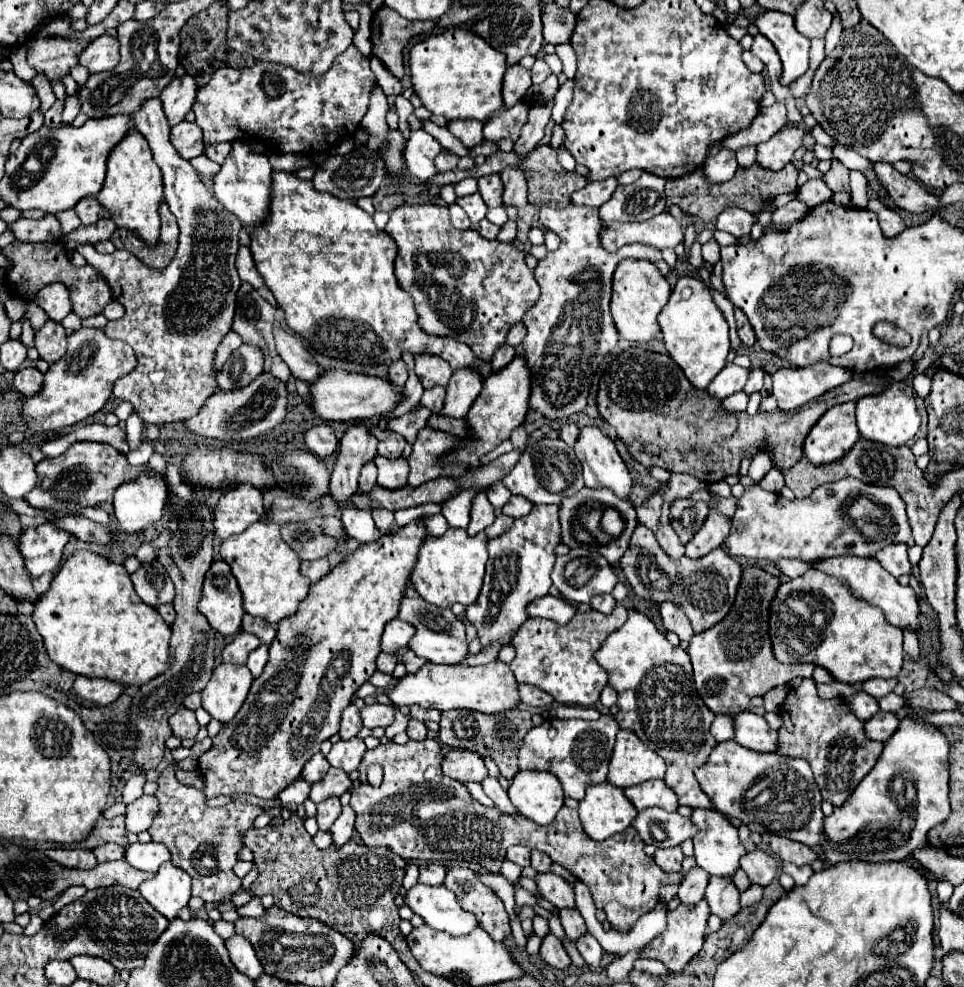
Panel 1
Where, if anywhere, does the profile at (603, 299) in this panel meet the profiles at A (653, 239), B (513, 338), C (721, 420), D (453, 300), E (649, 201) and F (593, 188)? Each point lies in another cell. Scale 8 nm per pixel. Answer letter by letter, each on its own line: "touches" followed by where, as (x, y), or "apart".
A: touches (622, 245)
B: touches (525, 334)
C: touches (602, 366)
D: touches (537, 298)
E: touches (598, 215)
F: touches (584, 206)

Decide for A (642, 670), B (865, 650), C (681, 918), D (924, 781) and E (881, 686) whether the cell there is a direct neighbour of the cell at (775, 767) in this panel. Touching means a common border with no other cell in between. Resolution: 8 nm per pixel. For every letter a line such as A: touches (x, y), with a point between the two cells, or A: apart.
A: touches (698, 781)
B: apart
C: apart
D: touches (823, 833)
E: apart

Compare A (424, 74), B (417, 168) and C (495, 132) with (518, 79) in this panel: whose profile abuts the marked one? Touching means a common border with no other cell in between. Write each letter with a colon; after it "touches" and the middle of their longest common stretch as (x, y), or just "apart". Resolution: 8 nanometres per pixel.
A: touches (501, 88)
B: apart
C: touches (513, 106)

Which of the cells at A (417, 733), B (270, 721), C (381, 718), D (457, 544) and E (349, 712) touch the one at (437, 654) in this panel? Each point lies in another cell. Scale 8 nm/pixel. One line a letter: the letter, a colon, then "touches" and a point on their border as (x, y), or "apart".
A: apart
B: touches (399, 600)
C: apart
D: touches (425, 599)
E: apart

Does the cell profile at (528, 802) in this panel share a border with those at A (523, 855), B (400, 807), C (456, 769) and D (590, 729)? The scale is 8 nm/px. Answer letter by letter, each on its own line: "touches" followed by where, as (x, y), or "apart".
A: apart
B: touches (540, 823)
C: apart
D: touches (549, 773)

